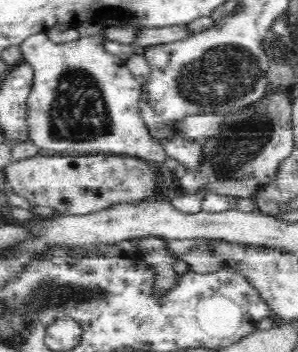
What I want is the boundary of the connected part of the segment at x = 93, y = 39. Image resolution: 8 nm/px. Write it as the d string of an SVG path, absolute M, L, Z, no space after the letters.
M126 23L120 26L103 26L103 29L100 30L100 33L92 35L83 35L80 36L77 40L57 44L47 37L46 33L35 34L35 36L27 38L25 42L20 44L22 52L22 62L27 62L35 70L35 85L33 90L31 90L27 102L26 102L26 130L24 138L30 140L31 142L43 147L44 150L57 153L65 153L68 155L83 155L88 153L109 153L116 155L125 155L126 157L133 157L148 161L153 166L163 162L167 158L167 153L165 152L165 147L160 143L158 138L155 138L149 131L147 123L141 114L140 109L140 100L141 95L144 94L141 87L137 85L135 79L131 75L130 70L126 67L126 61L123 59L109 54L104 48L103 44L105 42L119 42L119 44L125 44L125 46L133 46L139 42L139 36L147 30L147 27L137 26L135 24Z

